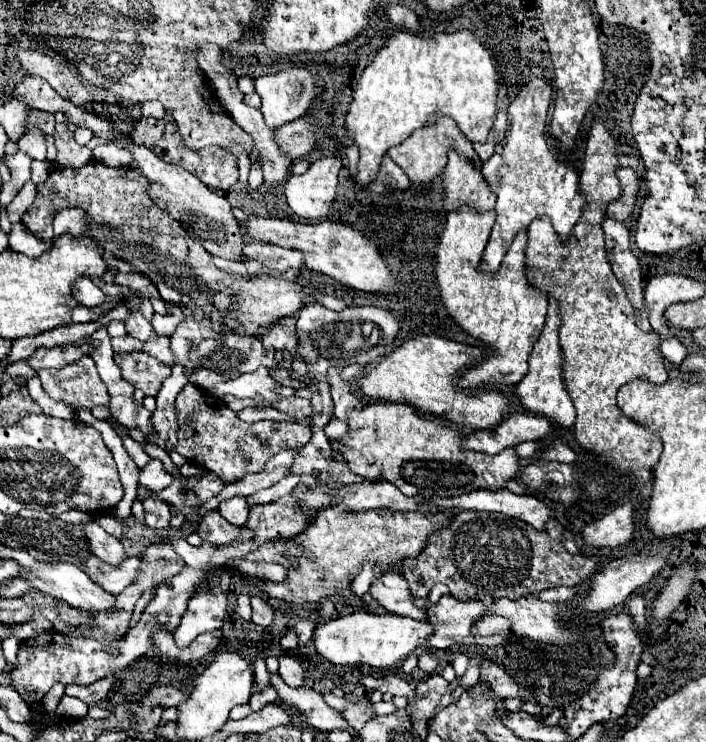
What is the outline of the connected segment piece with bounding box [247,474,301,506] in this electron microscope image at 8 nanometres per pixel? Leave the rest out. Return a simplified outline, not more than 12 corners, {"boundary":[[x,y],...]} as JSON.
{"boundary":[[287,474],[275,486],[247,498],[249,506],[291,494],[301,480]]}

